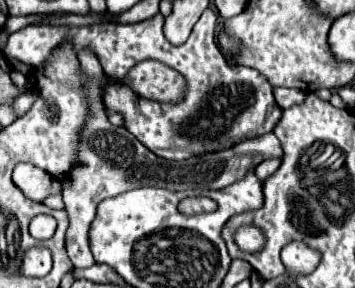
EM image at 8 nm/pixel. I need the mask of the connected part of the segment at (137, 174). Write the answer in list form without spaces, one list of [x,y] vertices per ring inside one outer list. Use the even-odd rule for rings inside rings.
[[[84,49],[78,52],[80,62],[80,72],[85,77],[85,91],[91,107],[91,119],[85,123],[81,129],[81,147],[79,147],[79,159],[83,161],[81,167],[77,167],[69,181],[71,187],[65,187],[65,211],[69,213],[69,229],[67,229],[67,255],[73,263],[73,267],[91,267],[95,263],[89,241],[87,241],[87,231],[91,229],[91,223],[95,219],[97,205],[107,199],[115,197],[119,193],[125,193],[129,189],[137,187],[163,187],[171,191],[183,191],[183,189],[223,189],[247,175],[247,171],[253,171],[263,159],[269,157],[283,157],[283,149],[279,147],[279,139],[273,133],[265,133],[255,139],[245,139],[237,143],[231,149],[217,151],[217,153],[205,153],[193,159],[185,161],[167,161],[151,153],[141,141],[137,141],[127,129],[115,127],[109,123],[105,109],[101,105],[101,91],[99,91],[99,81],[103,79],[103,69],[99,61],[90,50]]]

